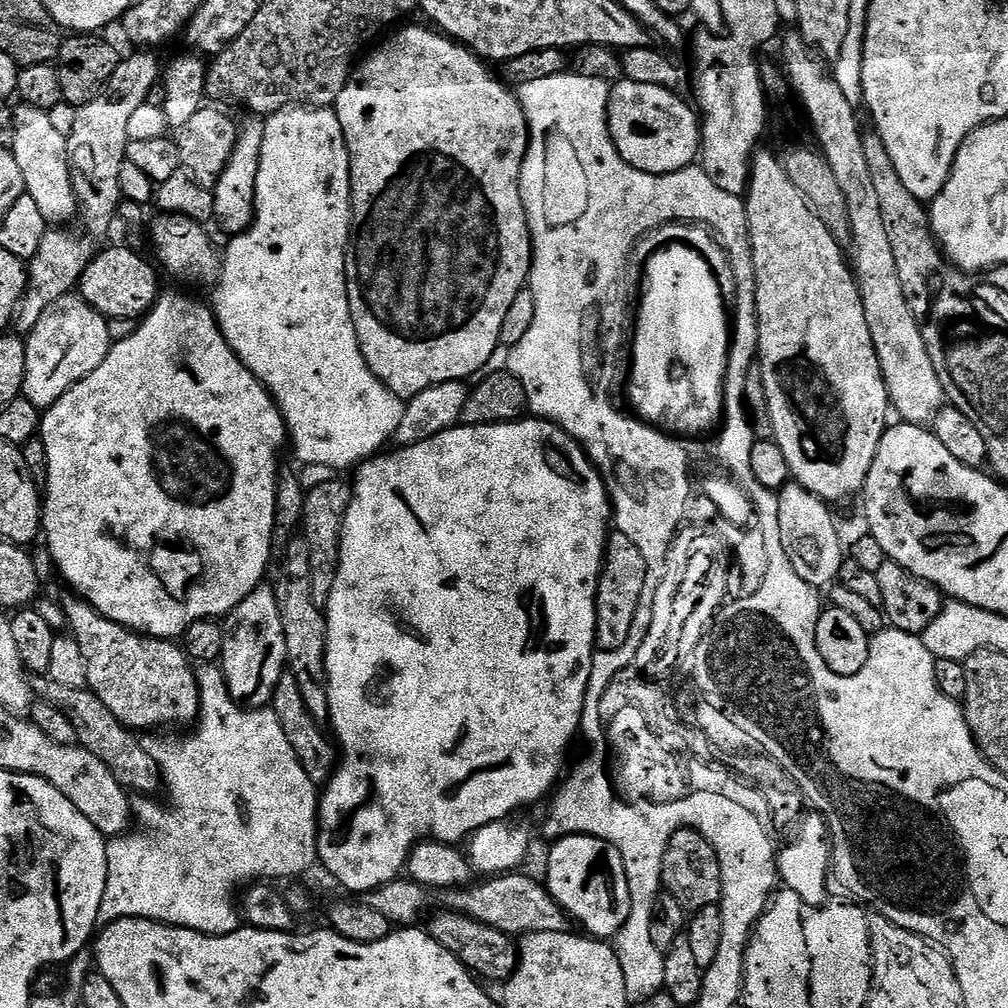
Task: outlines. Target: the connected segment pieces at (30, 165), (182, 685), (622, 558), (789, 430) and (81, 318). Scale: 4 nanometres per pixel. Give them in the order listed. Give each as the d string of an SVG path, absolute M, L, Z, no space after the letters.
M20 106L15 109L15 116L16 129L11 150L14 158L18 158L18 167L22 170L22 178L26 178L26 186L24 187L26 195L34 198L34 202L38 202L38 207L42 209L42 214L49 222L68 220L72 215L75 217L78 205L76 193L72 188L72 165L68 154L68 138L58 134L58 129L50 122L48 113L42 110Z
M68 594L64 600L64 616L68 619L71 635L75 636L82 655L86 657L88 688L102 698L102 703L109 708L110 714L127 728L172 728L175 724L191 725L200 714L200 691L196 681L193 661L179 643L168 638L145 636L106 618L94 606L75 594Z
M613 531L608 538L608 547L604 549L604 568L600 572L600 585L596 595L596 646L599 651L609 652L610 650L618 650L622 646L626 646L626 638L630 638L630 626L634 626L634 614L638 611L638 598L642 598L642 586L646 586L647 577L648 567L642 558L642 550L638 546L634 546L634 542L630 538L626 538L626 534Z
M757 151L752 157L752 173L748 179L748 190L744 205L746 206L746 218L748 219L748 233L750 234L750 246L754 258L754 274L756 275L756 318L758 338L758 363L762 370L762 382L766 386L766 402L770 406L770 422L774 422L774 434L772 439L776 441L782 450L784 461L788 467L791 479L795 483L822 498L825 502L832 500L848 500L852 495L863 493L864 483L870 474L870 466L874 462L874 454L878 454L878 446L884 437L885 428L889 427L888 412L890 416L890 401L884 375L878 362L878 354L874 350L874 342L870 338L870 326L866 326L866 310L862 310L862 298L860 287L856 284L855 275L846 259L846 252L842 249L841 241L836 240L822 226L822 222L812 212L812 208L798 194L798 186L790 182L784 165L779 155L772 152Z
M79 294L58 298L50 305L32 332L26 336L23 399L34 402L38 409L50 409L79 380L98 370L114 343L107 330L108 321L104 313L91 308Z

